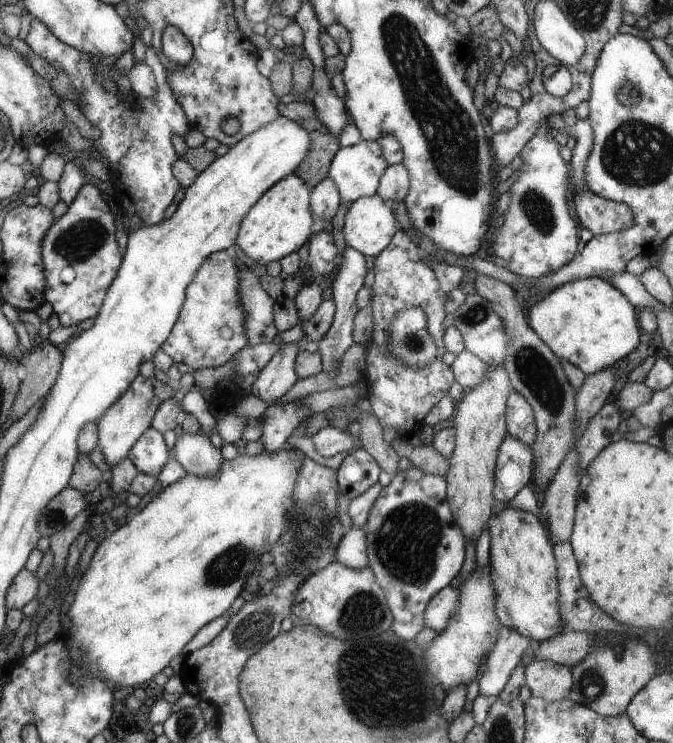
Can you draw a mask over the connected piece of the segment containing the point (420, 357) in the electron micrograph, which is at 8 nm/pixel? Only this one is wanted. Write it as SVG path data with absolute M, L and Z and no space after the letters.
M410 307L407 311L401 312L390 327L392 353L403 359L409 367L422 367L429 363L428 360L434 356L436 350L436 346L428 334L425 316L418 307Z

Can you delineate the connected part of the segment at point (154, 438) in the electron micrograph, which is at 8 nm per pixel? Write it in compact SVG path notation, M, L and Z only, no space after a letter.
M149 428L129 450L127 458L138 473L156 477L167 458L163 436Z

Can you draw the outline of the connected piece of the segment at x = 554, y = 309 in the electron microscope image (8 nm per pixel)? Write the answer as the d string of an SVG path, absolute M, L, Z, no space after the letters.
M588 277L560 285L545 297L526 304L525 317L530 330L551 353L578 369L579 375L591 375L611 367L637 346L637 320L633 305L601 277Z

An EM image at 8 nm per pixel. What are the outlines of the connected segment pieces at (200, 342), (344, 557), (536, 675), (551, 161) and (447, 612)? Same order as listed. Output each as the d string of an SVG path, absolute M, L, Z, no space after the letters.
M217 251L205 258L185 290L176 325L160 347L172 362L184 363L191 371L216 368L245 348L244 312L238 304L237 284L231 251Z
M351 527L338 543L334 558L337 563L354 570L367 567L368 557L363 528Z
M535 659L524 668L524 686L531 692L531 697L545 701L568 699L575 684L571 668L544 659Z
M547 124L539 126L534 136L520 151L522 165L519 177L509 186L511 202L503 213L503 224L499 226L499 232L495 234L495 240L491 246L493 256L505 261L505 269L525 279L538 278L546 273L558 270L562 265L572 261L577 252L577 228L573 218L567 212L567 190L571 182L567 182L567 170L565 162L559 156L559 146L547 132Z
M445 586L428 601L423 615L424 628L430 628L435 633L443 631L457 607L457 588Z

